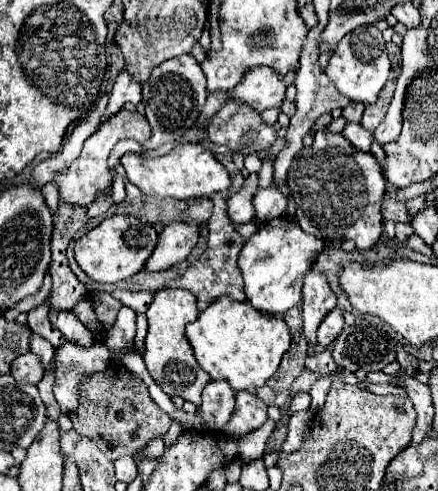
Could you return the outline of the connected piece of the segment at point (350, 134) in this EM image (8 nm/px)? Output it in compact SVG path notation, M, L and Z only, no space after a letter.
M347 124L343 130L343 136L361 152L369 152L369 146L373 142L373 134L369 130L365 130L361 124Z

